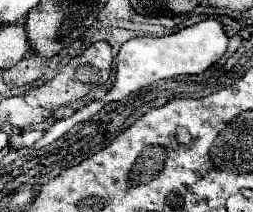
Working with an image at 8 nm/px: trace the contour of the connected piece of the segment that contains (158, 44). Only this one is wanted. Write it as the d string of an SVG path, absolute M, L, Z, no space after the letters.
M207 18L199 24L187 26L175 34L169 34L169 36L159 36L159 38L137 36L119 48L117 68L115 68L117 70L115 84L101 102L107 104L113 100L121 100L121 98L129 96L131 92L135 92L155 80L173 78L173 76L181 76L181 74L201 74L225 54L227 40L229 38L227 38L221 22L215 18Z

